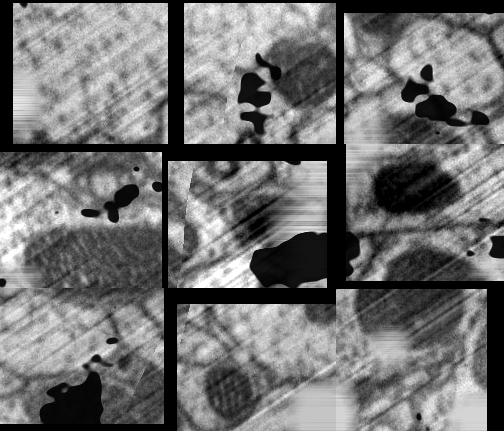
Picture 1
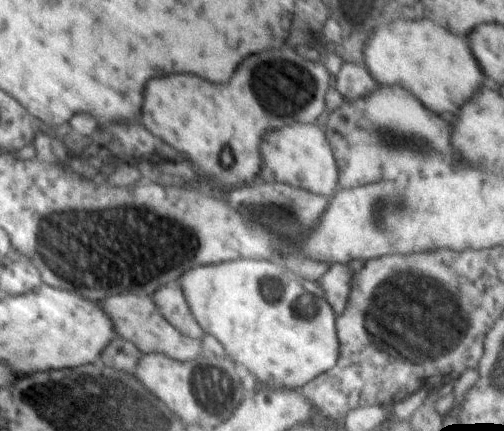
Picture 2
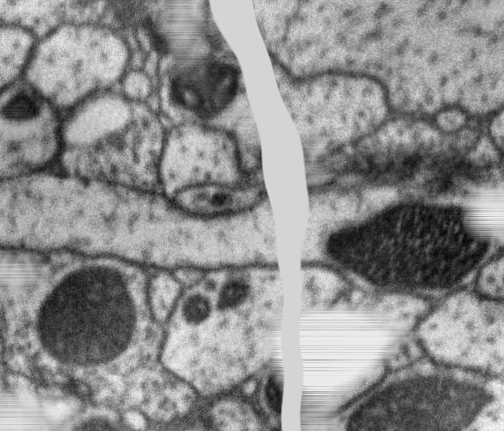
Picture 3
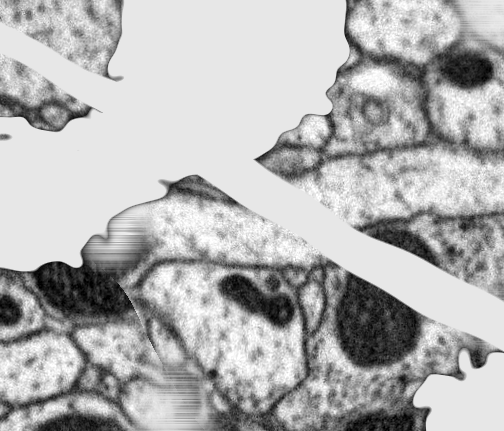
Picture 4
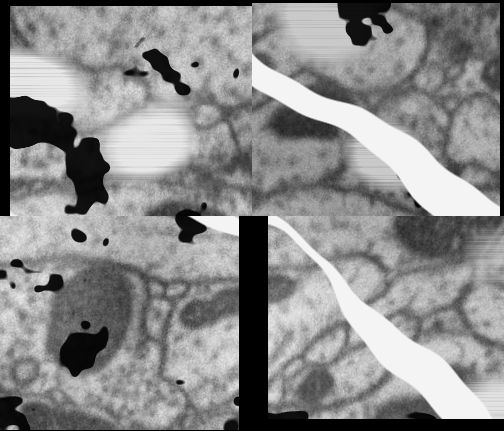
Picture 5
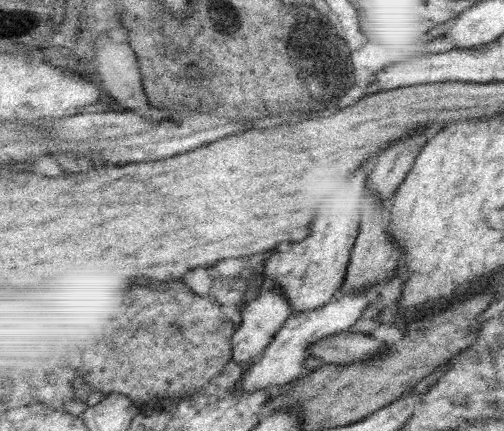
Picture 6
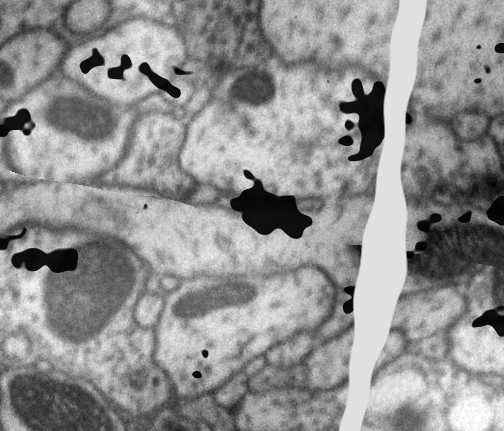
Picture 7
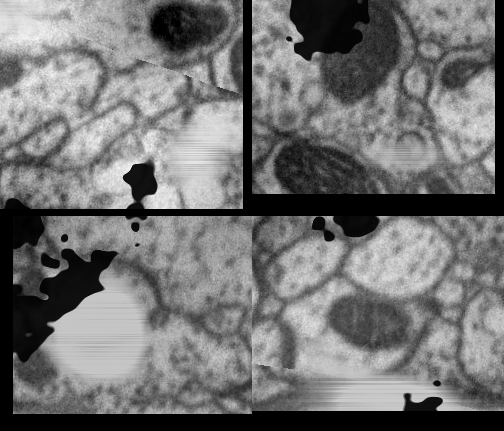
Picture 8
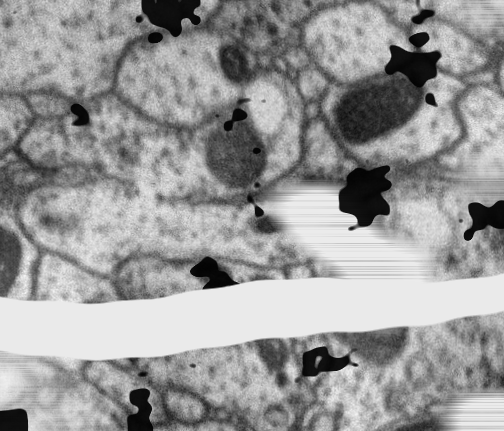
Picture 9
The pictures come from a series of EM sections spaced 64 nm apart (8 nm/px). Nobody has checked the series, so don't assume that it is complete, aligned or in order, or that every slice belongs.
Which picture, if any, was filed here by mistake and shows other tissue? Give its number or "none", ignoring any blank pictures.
6

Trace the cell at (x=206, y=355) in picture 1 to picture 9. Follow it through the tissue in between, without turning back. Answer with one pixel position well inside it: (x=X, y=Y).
(x=62, y=288)

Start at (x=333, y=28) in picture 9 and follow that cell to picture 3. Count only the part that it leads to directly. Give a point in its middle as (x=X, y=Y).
(x=74, y=61)

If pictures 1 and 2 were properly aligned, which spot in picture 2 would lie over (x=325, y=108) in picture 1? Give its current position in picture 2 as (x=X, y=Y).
(x=305, y=121)

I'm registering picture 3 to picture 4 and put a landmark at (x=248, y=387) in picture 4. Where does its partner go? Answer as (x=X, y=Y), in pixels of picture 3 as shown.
(x=224, y=376)

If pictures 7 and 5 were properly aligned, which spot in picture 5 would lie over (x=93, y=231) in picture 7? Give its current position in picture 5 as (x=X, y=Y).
(x=100, y=251)

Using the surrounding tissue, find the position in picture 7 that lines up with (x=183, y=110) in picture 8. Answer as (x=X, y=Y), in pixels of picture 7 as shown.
(x=459, y=336)

